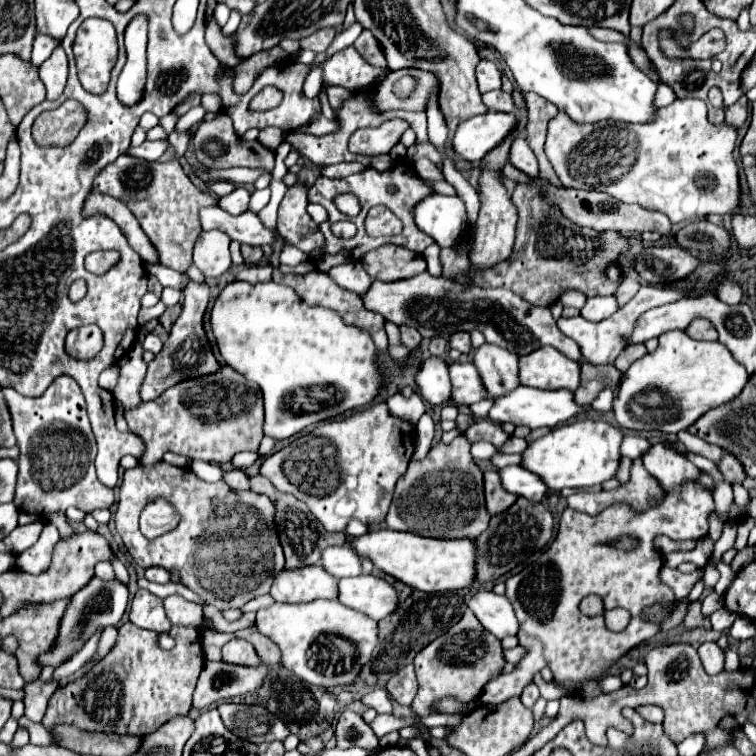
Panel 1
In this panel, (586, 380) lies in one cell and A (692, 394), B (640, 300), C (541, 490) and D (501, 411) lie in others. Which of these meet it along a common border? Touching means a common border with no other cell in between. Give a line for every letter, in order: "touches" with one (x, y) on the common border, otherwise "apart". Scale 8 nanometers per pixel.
A: touches (619, 381)
B: touches (597, 364)
C: apart
D: touches (577, 403)

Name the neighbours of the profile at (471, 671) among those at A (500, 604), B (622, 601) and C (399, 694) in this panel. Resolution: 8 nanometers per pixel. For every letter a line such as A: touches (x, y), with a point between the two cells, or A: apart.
A: touches (483, 625)
B: touches (488, 682)
C: touches (417, 683)

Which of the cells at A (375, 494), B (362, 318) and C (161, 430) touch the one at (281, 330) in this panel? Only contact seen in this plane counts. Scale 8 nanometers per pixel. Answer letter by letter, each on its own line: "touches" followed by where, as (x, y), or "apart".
A: touches (335, 417)
B: touches (333, 310)
C: touches (257, 386)

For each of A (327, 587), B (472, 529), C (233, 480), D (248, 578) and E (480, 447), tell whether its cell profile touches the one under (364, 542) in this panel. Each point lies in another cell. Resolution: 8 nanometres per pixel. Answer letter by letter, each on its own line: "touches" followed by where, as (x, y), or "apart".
A: apart
B: touches (426, 536)
C: apart
D: apart
E: apart

